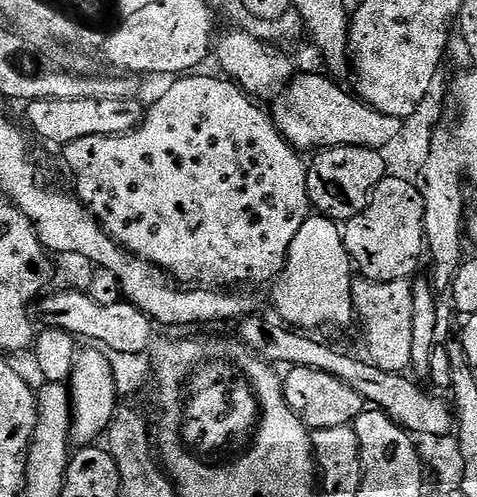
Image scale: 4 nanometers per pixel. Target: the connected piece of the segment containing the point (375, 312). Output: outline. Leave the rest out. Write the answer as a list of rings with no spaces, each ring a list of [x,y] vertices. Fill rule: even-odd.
[[[407,278],[393,282],[353,281],[352,309],[358,322],[364,325],[364,342],[368,345],[367,357],[378,368],[382,368],[382,372],[404,374],[412,364],[412,282]]]

